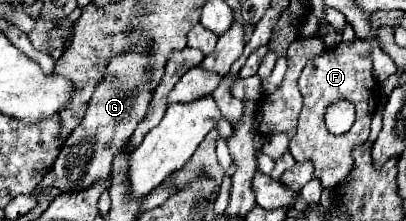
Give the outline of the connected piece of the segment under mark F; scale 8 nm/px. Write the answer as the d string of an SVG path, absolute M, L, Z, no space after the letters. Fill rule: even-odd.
M352 39L348 43L338 43L336 47L330 47L324 55L312 59L300 79L300 93L304 97L302 113L296 125L296 131L290 135L290 147L288 151L296 161L312 161L316 169L316 177L322 181L322 187L332 189L338 181L342 181L350 167L352 157L350 151L354 145L362 143L370 135L370 119L372 113L378 109L380 101L380 85L376 83L372 75L372 59L370 59L370 45L362 39ZM348 99L356 107L356 121L352 129L344 135L332 135L324 133L324 111L332 101Z

